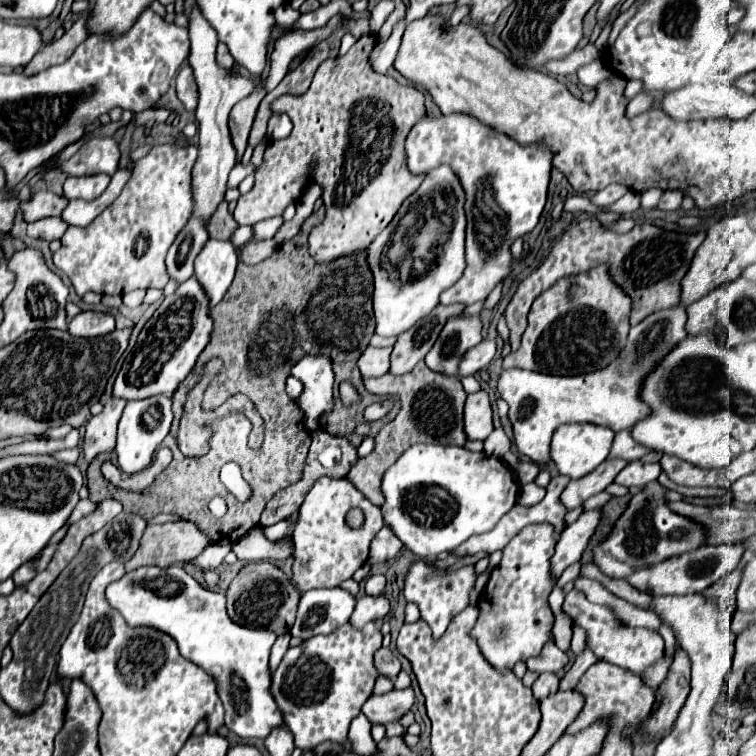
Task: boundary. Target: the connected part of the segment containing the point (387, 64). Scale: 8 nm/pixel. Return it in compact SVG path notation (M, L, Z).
M399 20L393 30L391 30L391 36L387 40L379 40L373 48L373 52L369 54L369 66L373 68L373 72L379 72L379 74L385 74L389 68L391 68L391 60L395 60L395 52L399 48L399 38L403 34L403 28L405 28L405 20Z

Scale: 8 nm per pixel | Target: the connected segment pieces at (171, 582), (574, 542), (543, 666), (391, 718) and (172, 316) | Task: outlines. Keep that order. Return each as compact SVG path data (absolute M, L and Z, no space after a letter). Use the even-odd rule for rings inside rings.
M143 566L127 572L121 580L107 586L107 600L117 608L129 626L151 626L165 634L171 634L179 644L181 656L201 666L217 684L217 694L225 708L225 726L241 738L261 738L265 740L275 728L285 726L283 712L271 696L271 672L269 654L275 642L275 634L269 630L251 630L235 624L225 610L225 594L203 588L191 574L183 568L159 568Z
M599 508L585 510L573 524L569 524L565 528L565 532L557 540L557 548L555 548L555 554L551 558L555 578L559 578L561 572L569 564L581 560L581 554L587 548L599 520L601 520L601 510Z
M552 638L547 642L547 648L543 648L543 656L539 656L539 660L529 660L527 662L527 670L533 670L533 672L556 673L563 667L565 667L569 661L562 661L562 654L556 654L556 646L554 646L554 639Z
M413 688L407 690L391 690L387 694L373 694L361 708L361 712L367 716L367 720L371 724L389 724L399 720L405 712L409 712L409 708L413 706L415 696L413 696Z
M191 276L189 280L179 284L179 288L171 296L167 296L161 302L161 306L153 312L153 316L139 332L133 352L125 360L115 380L113 396L125 400L141 400L155 394L173 396L177 386L193 370L199 354L211 340L211 332L213 320L209 316L209 298L203 286L199 286L197 278Z

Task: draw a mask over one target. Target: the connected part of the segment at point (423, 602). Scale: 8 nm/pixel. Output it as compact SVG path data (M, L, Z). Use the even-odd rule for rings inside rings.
M419 560L411 566L405 580L405 598L407 602L415 602L421 612L421 620L425 620L433 632L433 638L439 640L447 630L449 622L469 604L469 590L475 586L475 570L461 568L455 574L443 574L443 570L429 564L429 560Z

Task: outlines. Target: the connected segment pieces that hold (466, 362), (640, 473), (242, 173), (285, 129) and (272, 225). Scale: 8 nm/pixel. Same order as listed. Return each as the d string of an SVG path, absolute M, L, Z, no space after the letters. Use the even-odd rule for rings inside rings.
M495 340L479 342L475 348L471 348L471 352L467 352L467 356L463 356L463 364L459 364L459 374L471 376L471 374L479 372L495 358L495 352L497 352Z
M635 460L635 462L629 462L629 464L617 474L615 482L621 484L621 486L627 486L627 488L631 488L631 486L641 486L641 488L643 488L643 486L647 486L649 482L657 480L659 474L661 474L661 466L659 466L659 464Z
M250 162L247 165L236 165L230 172L230 186L237 187L239 183L251 173L254 173L255 167Z
M271 114L269 118L269 132L271 140L286 138L291 132L291 120L287 114Z
M275 216L275 218L268 218L263 222L258 222L253 226L254 234L250 242L255 240L265 240L265 238L273 238L277 234L277 230L281 228L283 224L283 218L281 216Z

